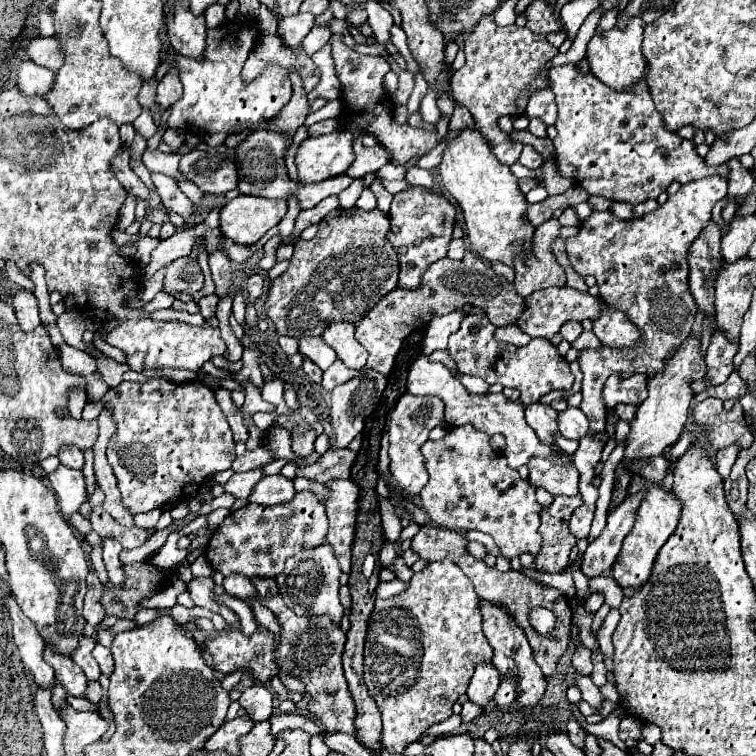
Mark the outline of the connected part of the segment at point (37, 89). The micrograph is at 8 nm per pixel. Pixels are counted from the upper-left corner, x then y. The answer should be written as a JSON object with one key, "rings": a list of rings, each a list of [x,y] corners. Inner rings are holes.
{"rings":[[[25,60],[21,64],[17,86],[21,92],[29,96],[43,96],[51,90],[51,84],[55,82],[55,72],[49,68],[39,68],[39,64],[31,64],[31,60]]]}

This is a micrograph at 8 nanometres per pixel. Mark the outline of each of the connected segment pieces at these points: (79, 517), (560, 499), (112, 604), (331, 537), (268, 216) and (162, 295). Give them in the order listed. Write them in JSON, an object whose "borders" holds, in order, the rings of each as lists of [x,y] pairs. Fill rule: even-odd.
{"borders":[[[[73,514],[69,522],[71,522],[71,524],[73,524],[73,526],[83,534],[83,536],[87,536],[87,534],[91,532],[91,522],[89,522],[83,514]]],[[[555,496],[549,506],[541,510],[541,526],[539,534],[543,538],[543,546],[535,556],[535,568],[545,574],[563,572],[569,564],[569,554],[577,546],[577,538],[571,536],[567,522],[575,508],[579,508],[581,496]]],[[[133,562],[125,566],[127,578],[125,588],[105,588],[103,592],[103,608],[109,616],[119,618],[135,618],[139,604],[151,592],[167,588],[169,580],[173,580],[173,570],[161,570],[153,562]]],[[[331,480],[327,486],[331,488],[331,494],[325,502],[325,512],[329,518],[327,544],[333,548],[341,570],[349,574],[351,546],[355,540],[355,516],[357,516],[359,488],[351,480]]],[[[239,194],[221,208],[221,232],[239,244],[255,244],[285,216],[287,202]]],[[[160,290],[151,302],[145,303],[144,307],[146,311],[152,313],[160,309],[170,308],[174,301],[172,296]]]]}

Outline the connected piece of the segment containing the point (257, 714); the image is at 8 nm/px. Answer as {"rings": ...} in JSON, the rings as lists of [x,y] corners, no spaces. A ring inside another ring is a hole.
{"rings":[[[255,684],[251,690],[245,690],[243,696],[239,698],[239,704],[247,710],[247,714],[255,722],[267,720],[271,716],[271,702],[273,692],[263,684]]]}

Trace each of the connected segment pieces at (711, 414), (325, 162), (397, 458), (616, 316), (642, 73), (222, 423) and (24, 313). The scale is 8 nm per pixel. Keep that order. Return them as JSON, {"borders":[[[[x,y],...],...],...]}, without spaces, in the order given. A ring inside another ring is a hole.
{"borders":[[[[707,398],[693,410],[693,418],[699,426],[705,426],[709,432],[711,444],[719,450],[733,442],[739,442],[741,448],[753,444],[753,434],[745,424],[744,410],[739,400],[731,410],[723,408],[723,400]]],[[[339,126],[331,134],[305,138],[295,154],[299,178],[305,184],[311,184],[345,174],[353,164],[351,136],[353,134],[347,126]]],[[[403,394],[395,404],[389,416],[389,458],[391,458],[391,474],[395,476],[399,488],[403,488],[409,496],[417,496],[427,484],[427,472],[423,470],[423,454],[421,446],[429,438],[431,428],[443,422],[443,402],[435,396],[411,396]]],[[[607,308],[595,322],[593,334],[609,348],[631,348],[639,342],[639,328],[615,308]]],[[[637,18],[631,20],[625,30],[613,28],[601,36],[595,34],[587,44],[587,58],[589,58],[591,72],[617,92],[635,88],[635,84],[641,84],[647,76],[647,64],[641,52],[641,40],[643,40],[643,22]]],[[[147,380],[143,384],[121,382],[117,388],[111,388],[101,402],[113,408],[117,422],[117,432],[107,448],[107,460],[115,472],[123,506],[133,514],[163,508],[171,500],[183,500],[185,494],[187,498],[195,496],[207,476],[231,468],[235,460],[235,442],[227,418],[215,400],[215,392],[201,380],[185,384],[169,380]]],[[[19,290],[13,298],[13,310],[17,314],[17,320],[19,320],[19,326],[23,332],[33,332],[37,326],[41,326],[39,304],[31,292]]]]}

